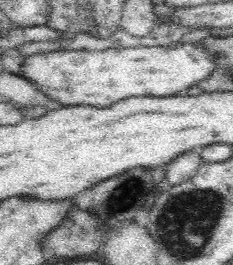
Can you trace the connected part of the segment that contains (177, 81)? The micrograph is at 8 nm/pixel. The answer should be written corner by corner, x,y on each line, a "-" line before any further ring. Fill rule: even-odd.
178,42
167,47
137,46
92,52
38,52
19,64
18,74
63,106
84,104
95,108
110,108
111,104
131,96
175,96
181,90
210,78
215,66
216,56
212,56
202,44

